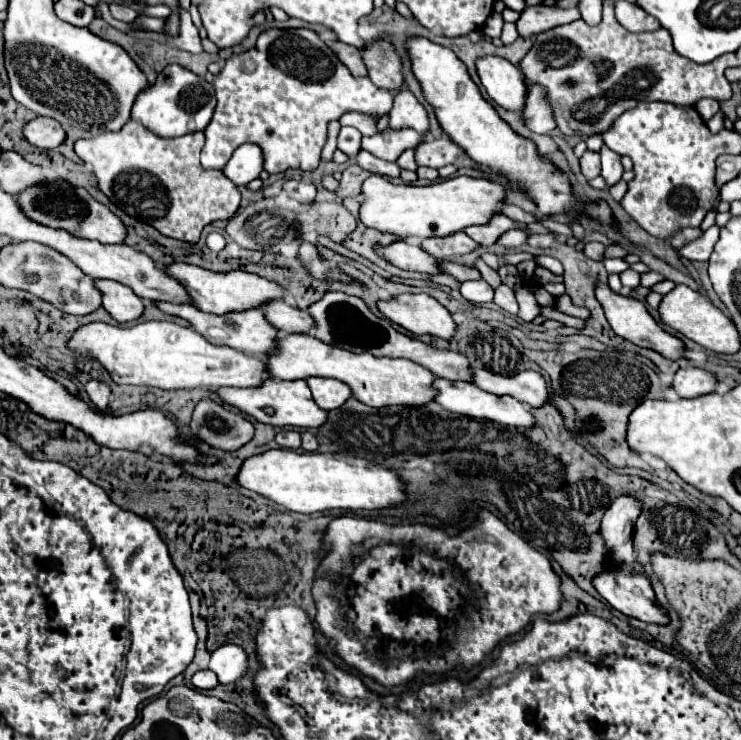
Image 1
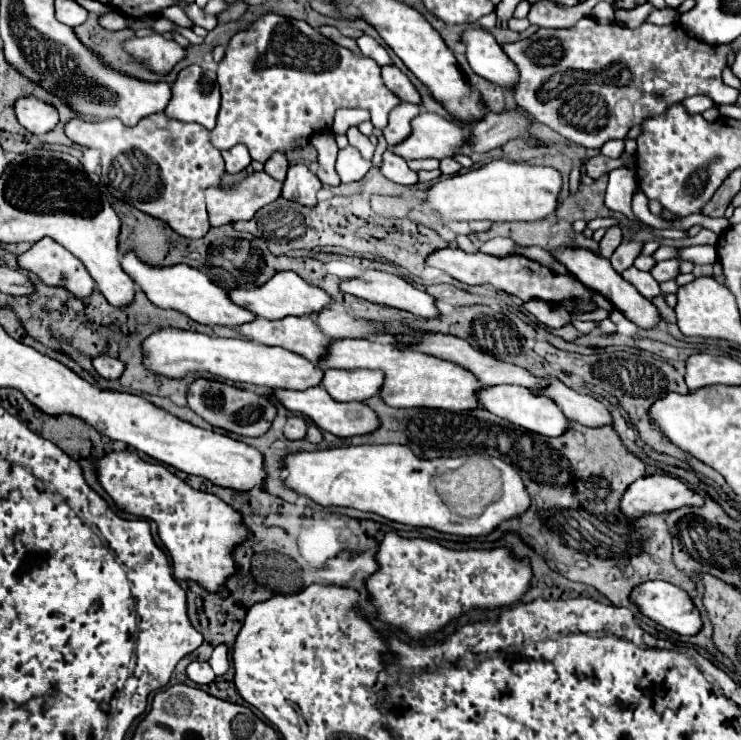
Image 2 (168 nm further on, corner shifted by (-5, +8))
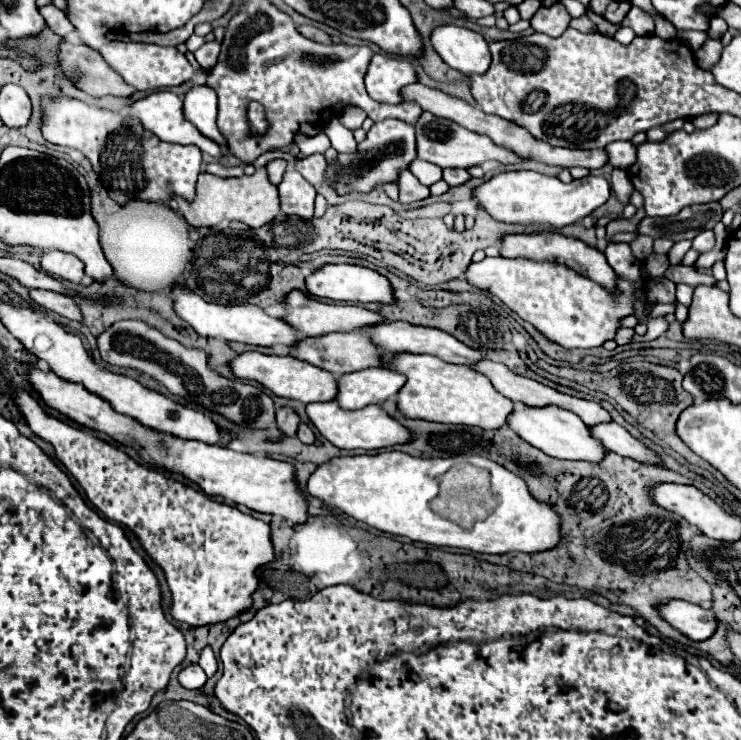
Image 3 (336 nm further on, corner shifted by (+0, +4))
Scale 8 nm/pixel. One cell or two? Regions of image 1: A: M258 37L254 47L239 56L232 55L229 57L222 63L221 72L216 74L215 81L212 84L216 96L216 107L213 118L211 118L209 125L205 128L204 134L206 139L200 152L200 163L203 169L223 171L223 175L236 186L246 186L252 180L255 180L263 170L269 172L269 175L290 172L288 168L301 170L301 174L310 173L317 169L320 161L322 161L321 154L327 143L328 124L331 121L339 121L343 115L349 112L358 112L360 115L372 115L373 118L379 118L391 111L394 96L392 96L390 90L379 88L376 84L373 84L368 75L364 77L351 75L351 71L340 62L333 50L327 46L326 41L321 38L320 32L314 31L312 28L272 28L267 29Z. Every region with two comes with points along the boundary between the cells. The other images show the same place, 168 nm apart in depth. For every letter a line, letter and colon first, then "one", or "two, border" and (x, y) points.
A: two, border (264, 169), (259, 146), (246, 142), (230, 156), (222, 170)

